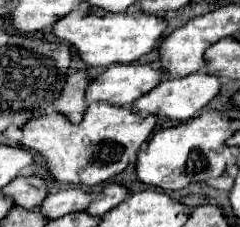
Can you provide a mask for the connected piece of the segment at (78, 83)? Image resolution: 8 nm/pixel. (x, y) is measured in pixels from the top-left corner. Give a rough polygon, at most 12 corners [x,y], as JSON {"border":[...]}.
{"border":[[87,71],[67,77],[67,87],[55,103],[77,123],[85,109],[85,89],[91,83]]}

